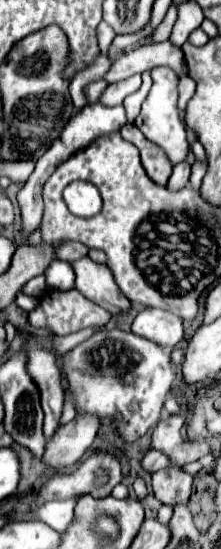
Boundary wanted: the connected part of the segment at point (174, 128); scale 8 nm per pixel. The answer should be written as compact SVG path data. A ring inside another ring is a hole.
M170 67L152 69L152 89L142 103L140 115L136 117L138 129L144 133L144 137L148 141L158 145L166 153L166 157L170 159L172 165L182 163L190 151L190 145L186 141L186 125L178 115L178 105L176 105L178 89L176 87L178 87L178 75Z

